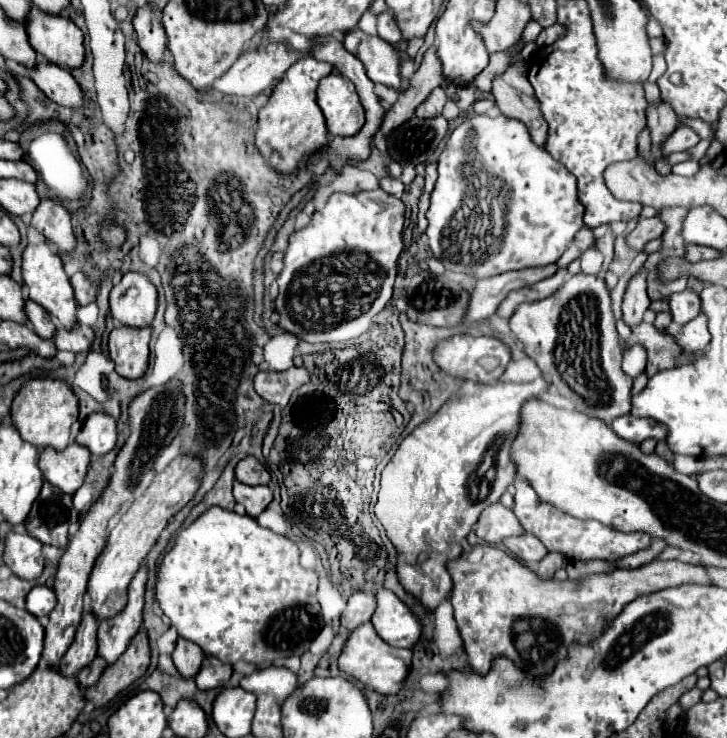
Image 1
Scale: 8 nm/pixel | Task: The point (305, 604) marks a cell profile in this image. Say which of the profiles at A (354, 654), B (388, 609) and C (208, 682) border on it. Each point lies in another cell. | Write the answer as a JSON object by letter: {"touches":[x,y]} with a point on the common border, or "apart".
{"A":"apart","B":"apart","C":{"touches":[220,659]}}

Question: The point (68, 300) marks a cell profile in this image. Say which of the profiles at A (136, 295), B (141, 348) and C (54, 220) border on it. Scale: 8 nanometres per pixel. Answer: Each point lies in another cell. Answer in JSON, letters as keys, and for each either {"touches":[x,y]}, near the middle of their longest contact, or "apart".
{"A":"apart","B":"apart","C":{"touches":[53,246]}}

